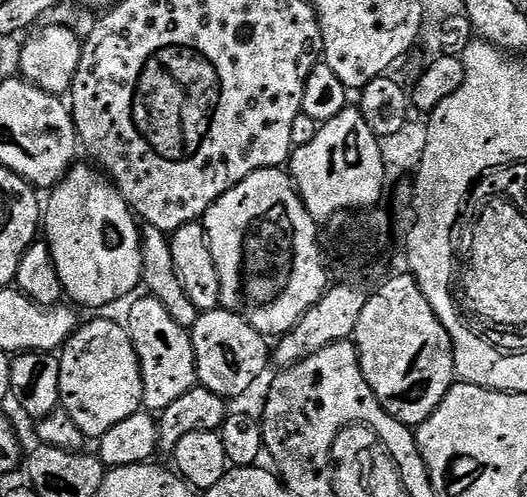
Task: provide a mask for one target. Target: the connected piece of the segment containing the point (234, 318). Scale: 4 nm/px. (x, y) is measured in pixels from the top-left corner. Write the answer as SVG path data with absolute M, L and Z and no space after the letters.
M220 307L201 313L191 331L200 388L232 399L241 397L271 365L271 345L266 334L255 331L247 319Z

